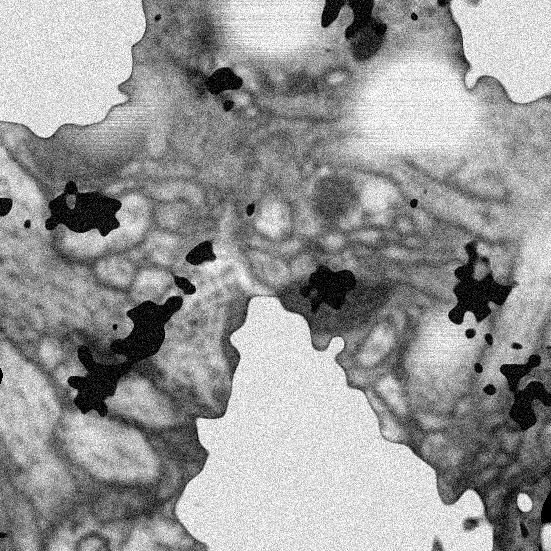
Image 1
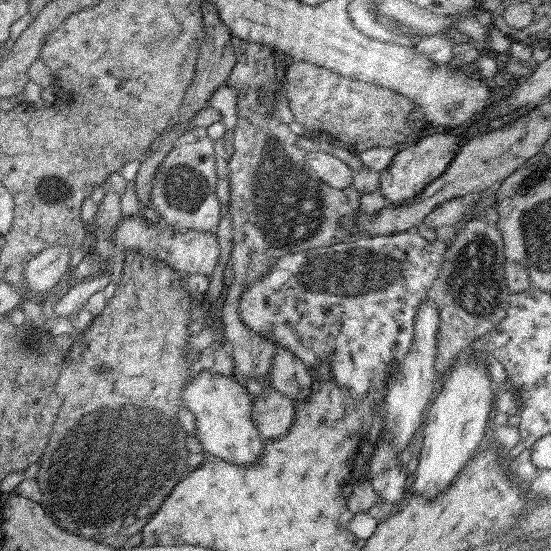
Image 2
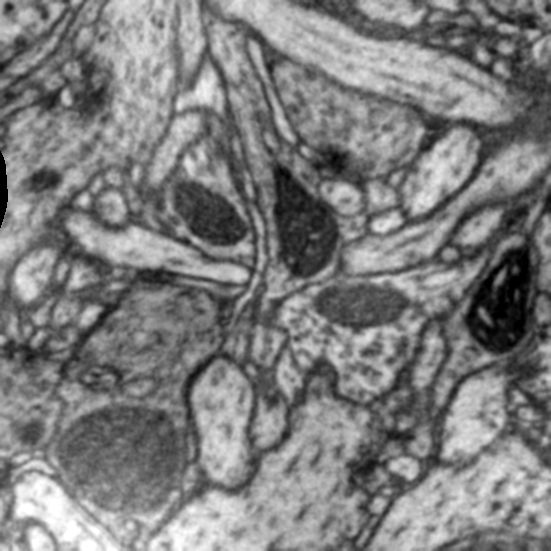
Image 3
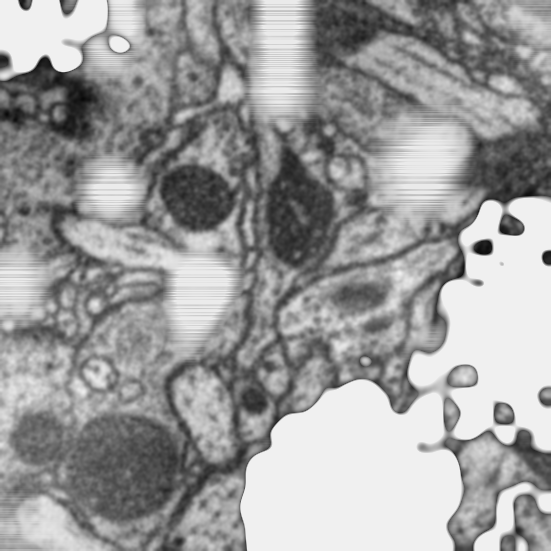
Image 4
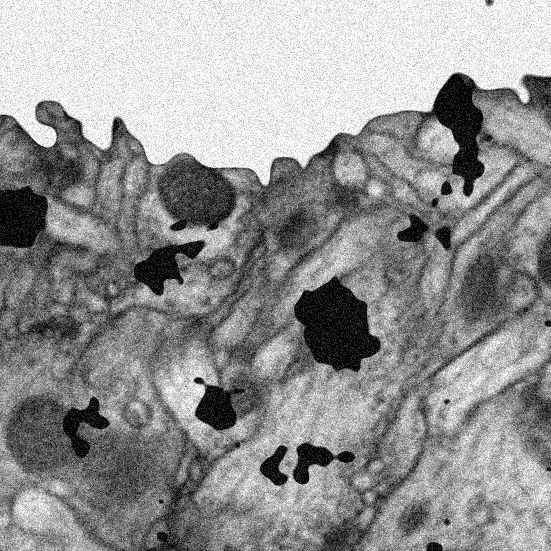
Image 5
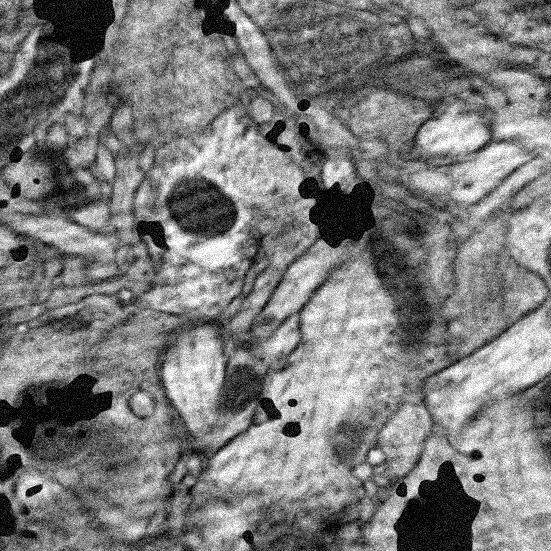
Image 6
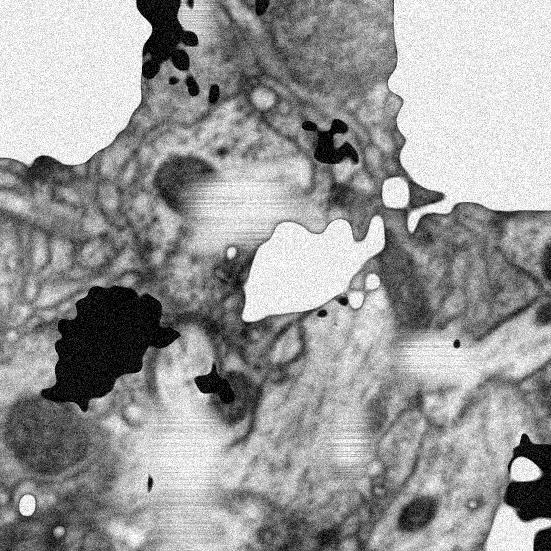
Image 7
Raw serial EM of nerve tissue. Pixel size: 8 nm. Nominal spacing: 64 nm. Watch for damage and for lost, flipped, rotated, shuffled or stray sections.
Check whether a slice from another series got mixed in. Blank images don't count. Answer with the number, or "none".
none

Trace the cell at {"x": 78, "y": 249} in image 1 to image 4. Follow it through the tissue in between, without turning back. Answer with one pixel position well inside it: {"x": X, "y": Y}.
{"x": 201, "y": 398}

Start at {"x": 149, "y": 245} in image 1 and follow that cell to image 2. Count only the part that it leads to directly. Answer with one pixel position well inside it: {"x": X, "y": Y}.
{"x": 281, "y": 208}

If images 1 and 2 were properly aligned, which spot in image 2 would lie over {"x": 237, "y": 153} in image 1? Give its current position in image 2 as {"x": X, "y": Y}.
{"x": 146, "y": 304}

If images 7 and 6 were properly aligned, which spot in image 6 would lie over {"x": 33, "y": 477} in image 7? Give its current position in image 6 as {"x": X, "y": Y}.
{"x": 37, "y": 465}

